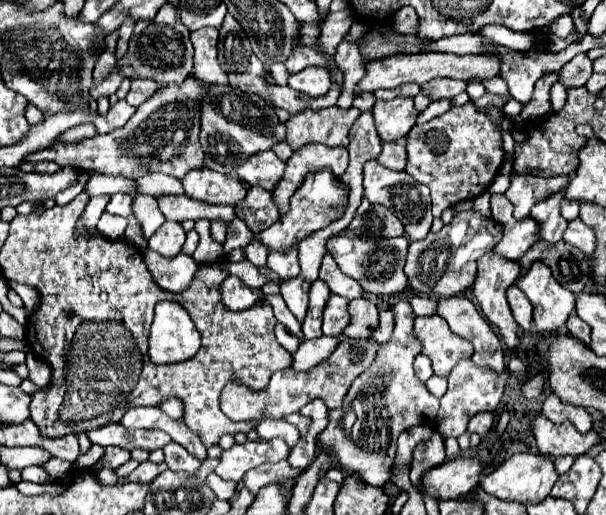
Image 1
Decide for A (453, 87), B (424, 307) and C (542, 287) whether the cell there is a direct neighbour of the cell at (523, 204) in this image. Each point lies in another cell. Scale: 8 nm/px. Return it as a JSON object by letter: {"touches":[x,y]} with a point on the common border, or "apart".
{"A":"apart","B":"apart","C":"apart"}

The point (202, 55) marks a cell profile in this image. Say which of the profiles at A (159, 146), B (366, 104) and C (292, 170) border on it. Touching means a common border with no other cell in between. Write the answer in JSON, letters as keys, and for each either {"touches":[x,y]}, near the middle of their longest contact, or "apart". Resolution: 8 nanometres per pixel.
{"A":{"touches":[199,80]},"B":"apart","C":"apart"}

